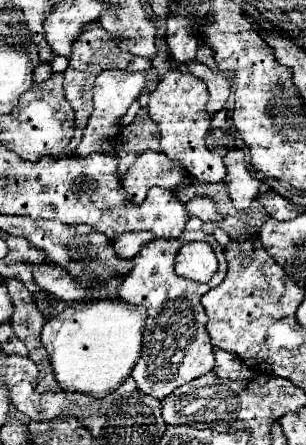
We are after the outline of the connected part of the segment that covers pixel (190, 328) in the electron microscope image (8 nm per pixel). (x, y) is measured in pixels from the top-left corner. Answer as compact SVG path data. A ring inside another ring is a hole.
M184 230L178 238L152 240L132 258L132 270L124 278L126 282L120 286L120 298L126 302L138 302L148 310L148 320L144 330L144 350L140 360L136 362L136 368L132 370L132 376L140 386L140 392L164 400L168 394L172 394L172 390L176 390L184 382L190 382L198 376L212 372L216 364L214 348L210 344L210 336L206 330L208 318L204 306L200 304L200 298L210 288L218 286L224 280L224 276L226 276L224 250L218 246L212 234L204 234L202 230L200 232ZM194 240L214 244L214 254L220 262L218 272L206 284L196 284L174 274L176 250L184 242L194 242Z

